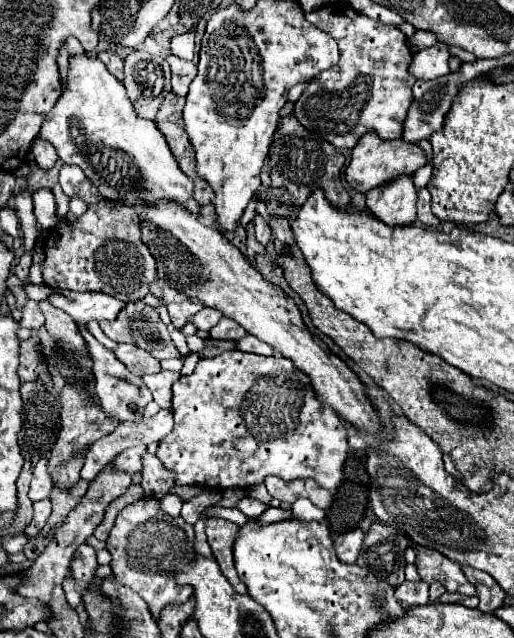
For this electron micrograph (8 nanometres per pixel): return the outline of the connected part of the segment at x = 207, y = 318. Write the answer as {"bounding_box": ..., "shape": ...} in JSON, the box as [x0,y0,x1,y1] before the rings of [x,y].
{"bounding_box":[190,308,222,330],"shape":[[[202,308],[196,316],[192,316],[190,322],[194,322],[198,326],[198,330],[210,330],[220,322],[222,314],[220,310],[212,310],[212,308]]]}

